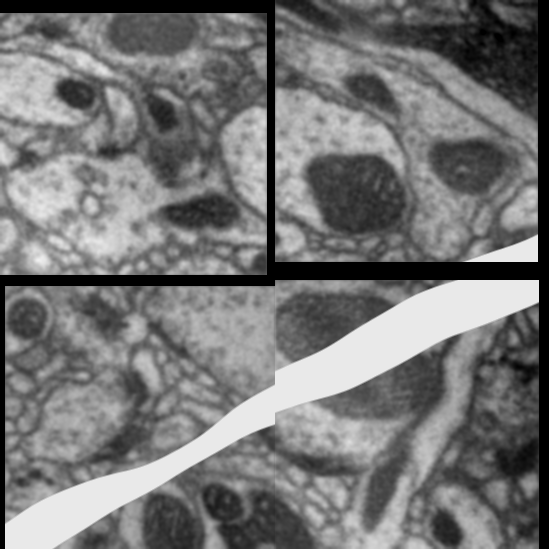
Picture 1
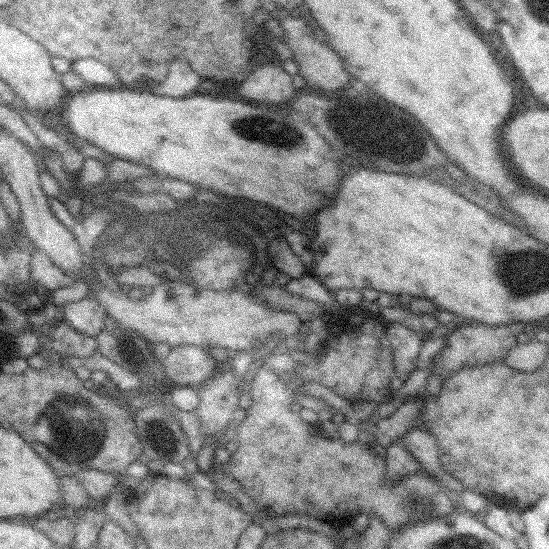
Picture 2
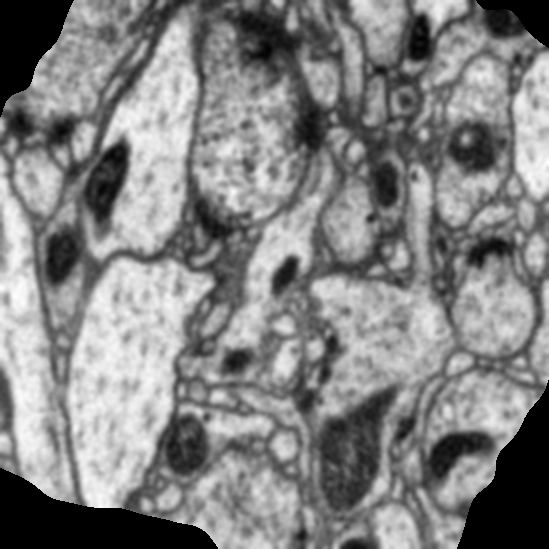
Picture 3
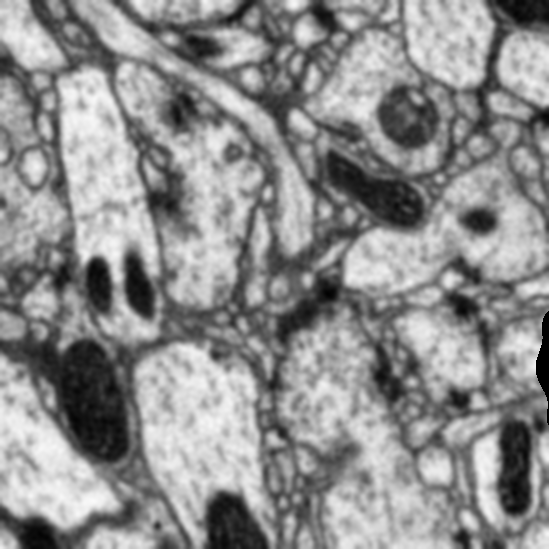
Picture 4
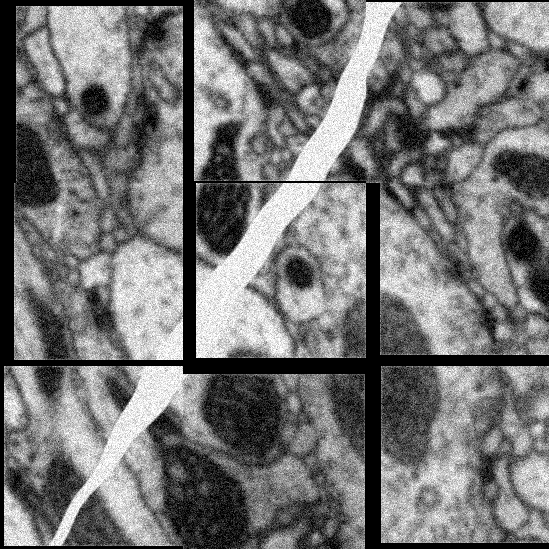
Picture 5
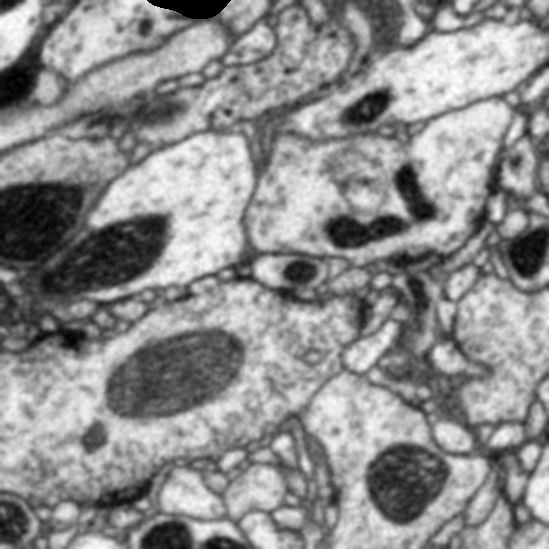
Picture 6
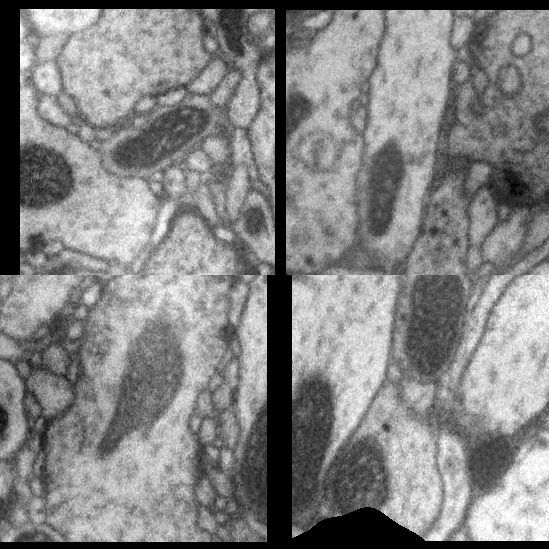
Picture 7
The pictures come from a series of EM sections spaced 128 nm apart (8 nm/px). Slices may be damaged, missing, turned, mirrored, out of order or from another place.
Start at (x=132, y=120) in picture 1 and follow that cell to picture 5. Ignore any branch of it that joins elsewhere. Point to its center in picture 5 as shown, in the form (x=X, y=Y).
(x=82, y=136)

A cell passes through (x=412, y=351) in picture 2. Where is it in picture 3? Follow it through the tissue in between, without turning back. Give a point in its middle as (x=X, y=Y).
(x=284, y=411)

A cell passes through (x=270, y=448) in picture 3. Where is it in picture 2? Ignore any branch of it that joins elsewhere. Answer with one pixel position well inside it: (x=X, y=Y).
(x=422, y=444)

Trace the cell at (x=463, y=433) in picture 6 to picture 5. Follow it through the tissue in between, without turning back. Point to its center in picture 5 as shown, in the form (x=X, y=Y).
(x=464, y=159)

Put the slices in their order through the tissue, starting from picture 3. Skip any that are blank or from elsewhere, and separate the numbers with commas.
3, 2, 4, 7, 6, 5, 1

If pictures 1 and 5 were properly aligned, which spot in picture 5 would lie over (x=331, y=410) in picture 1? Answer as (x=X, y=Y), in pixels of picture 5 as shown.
(x=421, y=336)

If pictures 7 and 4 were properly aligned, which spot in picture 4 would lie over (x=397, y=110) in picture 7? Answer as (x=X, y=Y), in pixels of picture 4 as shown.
(x=105, y=165)

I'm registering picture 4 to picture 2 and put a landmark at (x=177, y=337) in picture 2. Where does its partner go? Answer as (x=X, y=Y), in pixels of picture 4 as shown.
(x=314, y=221)

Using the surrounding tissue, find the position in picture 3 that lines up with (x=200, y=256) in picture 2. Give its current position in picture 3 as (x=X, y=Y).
(x=260, y=161)

